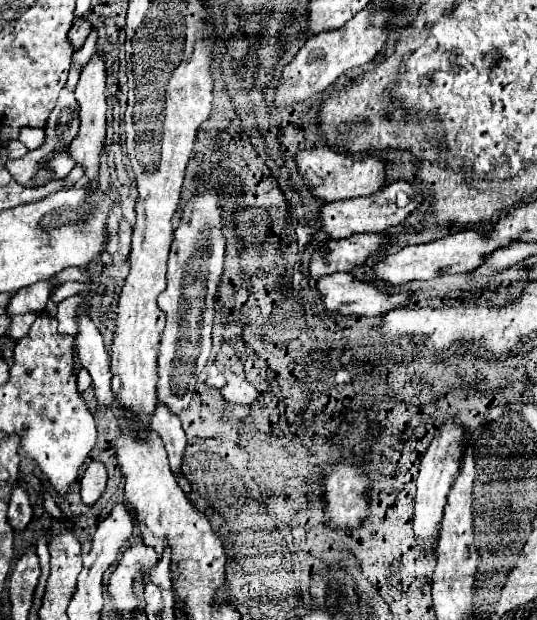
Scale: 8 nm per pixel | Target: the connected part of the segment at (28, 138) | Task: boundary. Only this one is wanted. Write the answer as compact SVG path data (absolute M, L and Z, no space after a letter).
M24 129L20 141L28 149L40 149L40 143L46 141L46 133L44 133L44 129Z

